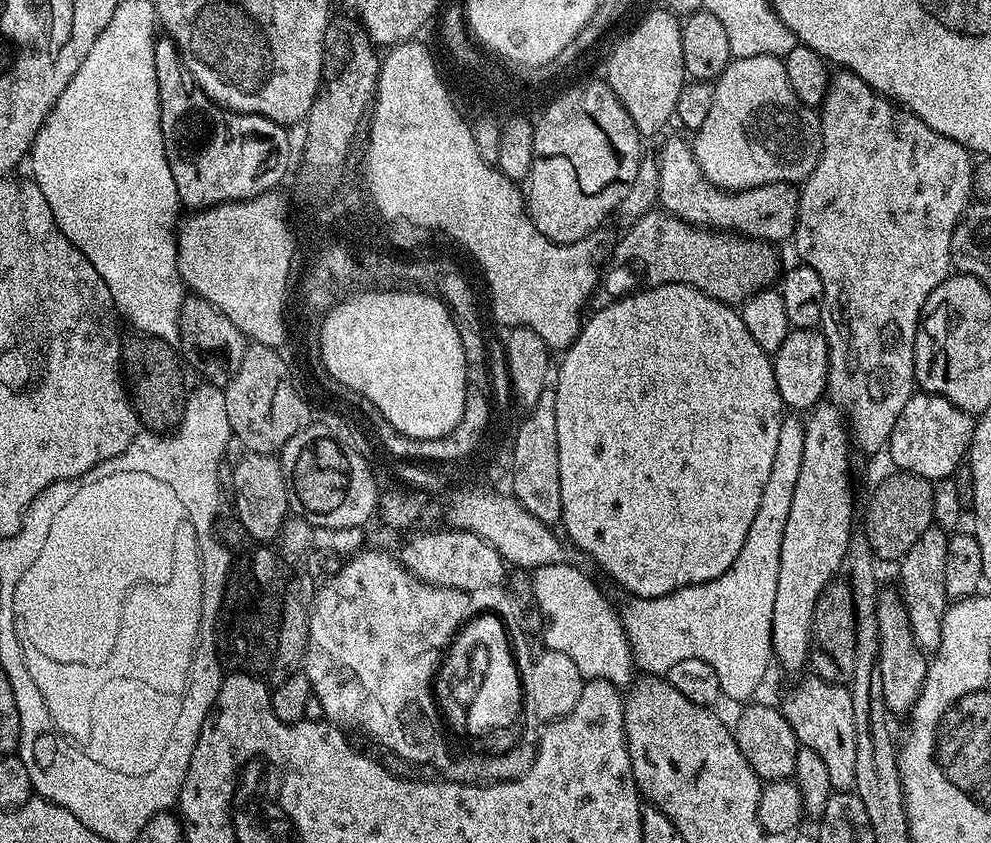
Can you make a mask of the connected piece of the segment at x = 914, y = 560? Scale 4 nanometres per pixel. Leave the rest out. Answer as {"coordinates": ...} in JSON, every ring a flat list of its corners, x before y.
{"coordinates":[[939,526,928,528,926,534,922,534,922,538,918,538,918,542,914,542,914,546,910,546,910,550,898,564,898,568,900,568,898,591,900,597,904,599,906,614,910,618,910,626,912,633,916,636,916,643,925,650,939,648,942,638,942,618,950,603,946,594,946,546,948,545,948,537,949,533]]}

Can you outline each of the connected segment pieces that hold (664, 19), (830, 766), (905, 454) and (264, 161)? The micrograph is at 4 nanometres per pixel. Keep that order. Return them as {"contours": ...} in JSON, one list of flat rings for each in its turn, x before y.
{"contours":[[[661,10,648,15,640,29,629,36,620,51,613,56,611,66,612,84,622,95,622,106,630,114,641,137,648,138,673,123,678,94,682,94,686,73,682,62,681,21,675,12]],[[809,674,801,684,789,690,788,697,782,703,782,711,801,745,814,750,814,754,822,758,833,789,851,789,854,785,858,738,854,738,854,709,849,689,845,685,831,684,821,676]],[[917,391,910,402,902,406,902,414,898,414,898,422,894,422,894,430,888,439,886,453,892,459,891,467,933,482,947,480,959,464,965,463,968,447,972,445,973,427,973,413,963,412,941,396]],[[157,39,154,46,154,74,158,78,160,129,166,162,170,162,170,174,178,186,180,203,185,209,199,210,212,208,216,204,228,204,231,200,249,200,277,187,276,183,288,172,288,155,292,152,292,144,288,141,289,129,285,125,265,116,232,112,215,104,186,70,173,40]]]}

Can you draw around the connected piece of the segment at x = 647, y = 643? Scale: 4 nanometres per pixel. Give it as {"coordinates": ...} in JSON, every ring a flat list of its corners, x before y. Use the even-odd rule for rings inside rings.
{"coordinates":[[785,418,778,434,778,450,774,450,774,466,770,466,770,478,766,481,766,490,762,490,762,502,758,502,758,514,754,514,746,542,742,542,742,550,738,550,738,558,734,558,726,574,710,582,676,588,670,594,658,598,632,598,624,609,619,609,620,623,624,626,624,635,628,637,628,647,632,649,637,669,644,668,640,670,648,674,666,674,670,666,677,662,686,658,702,658,702,662,710,662,710,666,714,666,720,691,725,697,743,702,755,697,752,695,759,690,768,672,768,663,771,665,774,660,772,623,774,593,778,591,778,562,782,558,782,534,786,530,786,518,790,518,790,502,794,498,803,438,804,424]]}

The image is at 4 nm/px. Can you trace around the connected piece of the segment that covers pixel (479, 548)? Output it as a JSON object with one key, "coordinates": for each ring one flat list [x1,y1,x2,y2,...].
{"coordinates":[[444,526,441,532,430,532,432,530,420,530,409,535,403,541,403,547,398,552,398,559,409,572,413,572,420,580,425,580,428,584,437,584,440,588,461,588,469,594,477,594,483,588,492,588,495,584,500,584,506,580,504,569,506,563,500,556,497,549,490,543,483,540,475,532,461,531,459,528]]}

